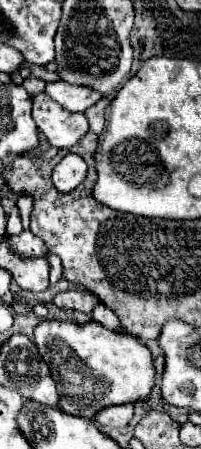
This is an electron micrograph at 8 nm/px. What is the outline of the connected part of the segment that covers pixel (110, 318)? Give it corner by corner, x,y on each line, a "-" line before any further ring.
98,304
98,306
94,308
92,318
94,318
96,322
100,322
102,326
106,326
108,330
124,332
124,328
122,328
122,326
120,326
120,322
118,322
118,316
116,316
108,306
104,306
104,304

